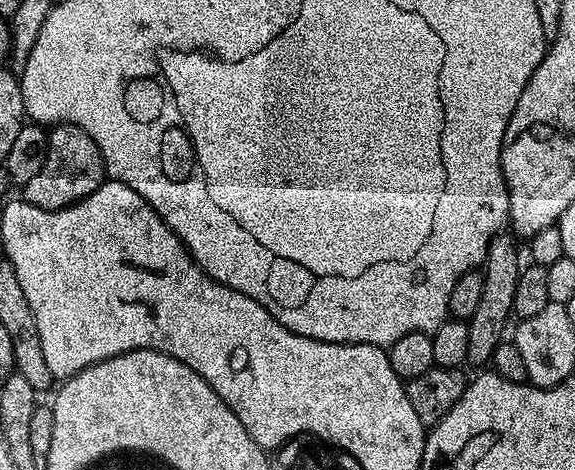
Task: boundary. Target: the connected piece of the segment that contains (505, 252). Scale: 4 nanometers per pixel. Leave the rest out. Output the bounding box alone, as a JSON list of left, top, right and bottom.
[466,233,520,369]

